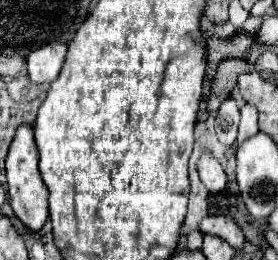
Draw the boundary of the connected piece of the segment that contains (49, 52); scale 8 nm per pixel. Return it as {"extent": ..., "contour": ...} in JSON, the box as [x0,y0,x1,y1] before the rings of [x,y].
{"extent":[26,41,68,83],"contour":[[[62,41],[48,43],[32,51],[26,59],[30,81],[52,83],[58,77],[62,63],[66,61],[66,51],[68,51],[68,43],[62,43]]]}

